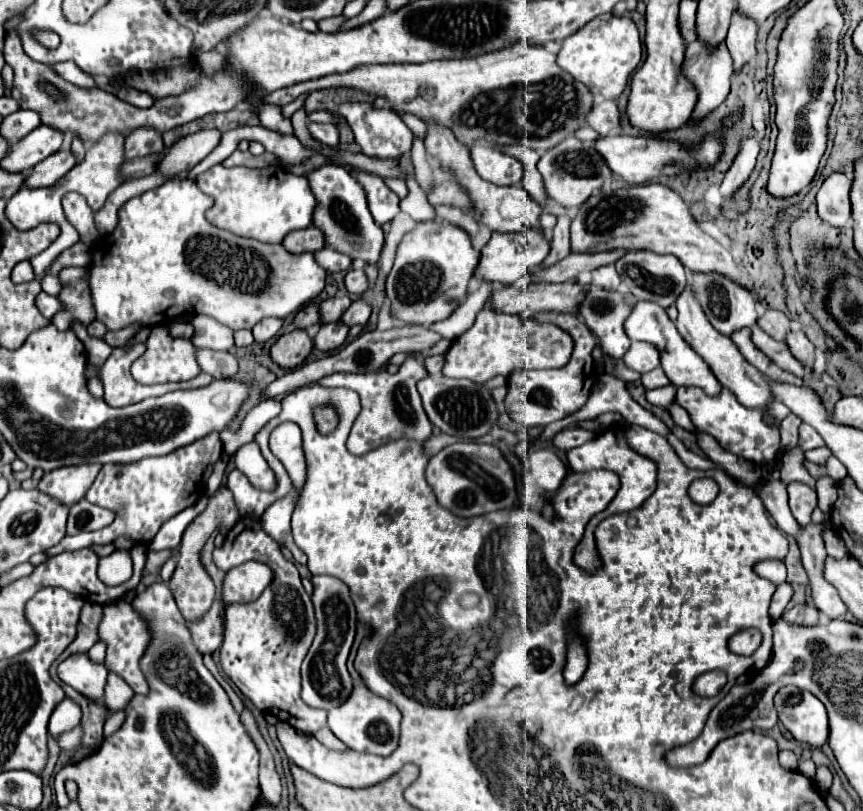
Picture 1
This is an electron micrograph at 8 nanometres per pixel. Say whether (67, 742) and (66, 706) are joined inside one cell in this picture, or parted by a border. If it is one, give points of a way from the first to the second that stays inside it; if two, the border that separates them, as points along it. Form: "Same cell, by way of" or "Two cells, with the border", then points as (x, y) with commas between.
Two cells, with the border (56, 739), (59, 734), (69, 731), (71, 728), (77, 727), (79, 724), (81, 724)

